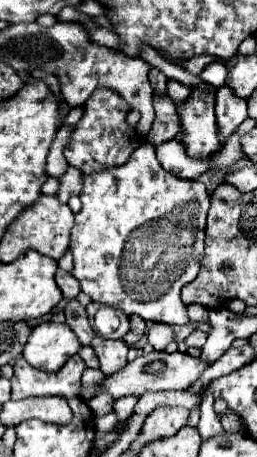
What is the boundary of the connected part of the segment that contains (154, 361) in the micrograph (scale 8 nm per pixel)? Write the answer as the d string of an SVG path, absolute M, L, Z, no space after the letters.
M151 352L149 356L137 356L133 362L129 362L121 372L117 372L113 378L107 378L103 386L109 390L113 398L121 398L127 394L141 396L147 390L189 390L189 386L203 376L203 372L209 368L207 362L201 358L189 356L187 352Z

